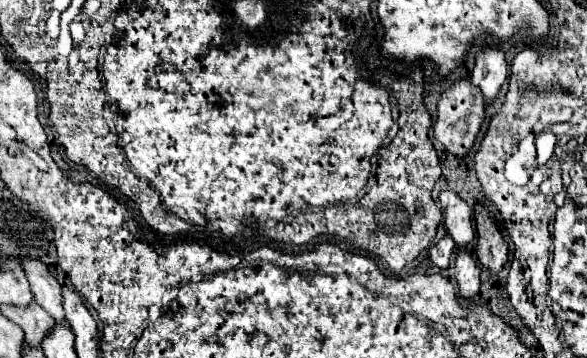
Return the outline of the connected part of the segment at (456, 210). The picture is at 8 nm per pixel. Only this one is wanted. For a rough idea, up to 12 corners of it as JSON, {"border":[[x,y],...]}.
{"border":[[450,190],[440,192],[446,234],[456,246],[474,238],[468,204]]}

